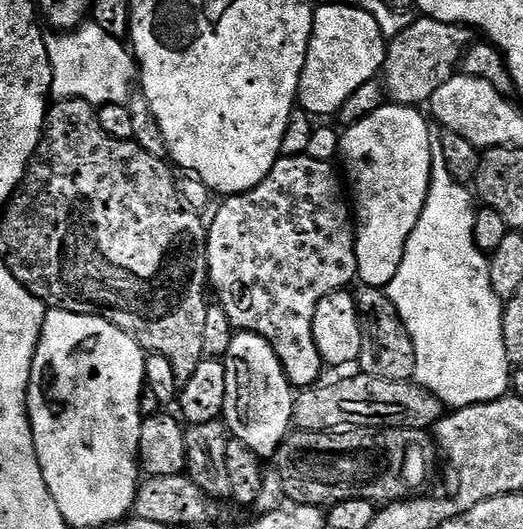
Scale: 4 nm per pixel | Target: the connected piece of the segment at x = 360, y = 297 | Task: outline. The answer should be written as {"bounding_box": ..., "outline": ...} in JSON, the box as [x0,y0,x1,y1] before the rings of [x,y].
{"bounding_box":[354,285,416,381],"outline":[[[360,285],[355,288],[354,294],[360,308],[360,324],[364,326],[362,329],[362,353],[358,360],[359,370],[370,377],[378,377],[386,381],[415,380],[416,350],[414,349],[414,341],[410,337],[410,333],[398,313],[394,301],[390,301],[387,290],[379,287],[365,287]]]}

